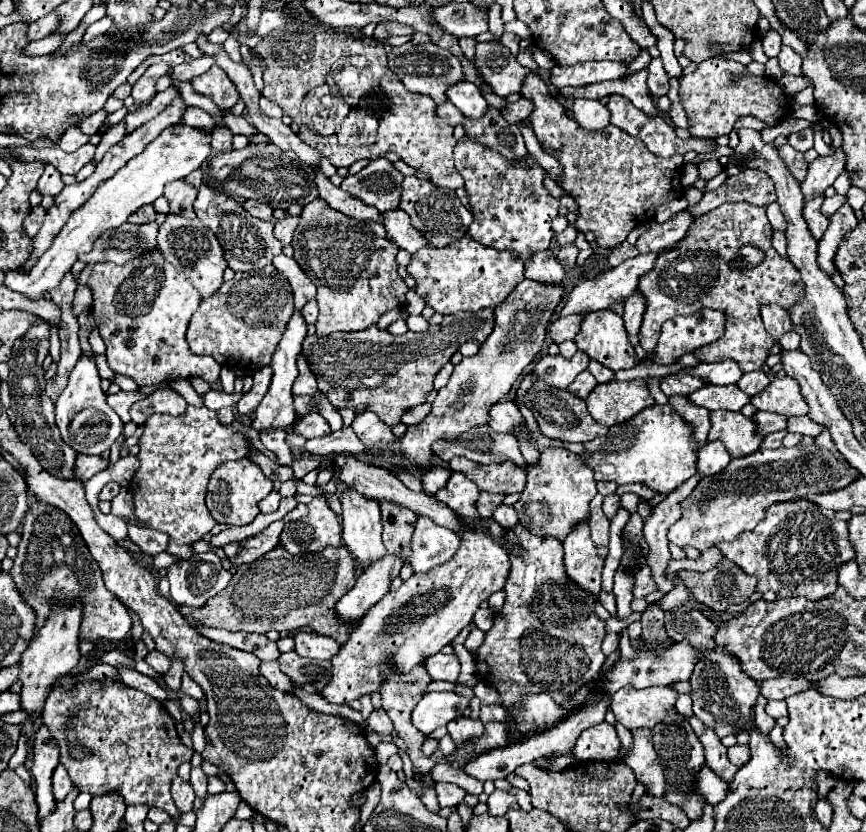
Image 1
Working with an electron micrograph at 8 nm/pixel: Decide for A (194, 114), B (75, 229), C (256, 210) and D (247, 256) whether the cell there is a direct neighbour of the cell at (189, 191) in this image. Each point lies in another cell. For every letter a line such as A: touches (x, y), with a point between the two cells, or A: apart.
A: apart
B: touches (169, 182)
C: apart
D: touches (193, 204)

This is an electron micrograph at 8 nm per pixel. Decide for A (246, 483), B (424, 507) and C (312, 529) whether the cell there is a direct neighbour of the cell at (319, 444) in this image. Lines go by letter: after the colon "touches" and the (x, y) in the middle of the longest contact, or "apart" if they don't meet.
A: apart
B: touches (344, 454)
C: apart

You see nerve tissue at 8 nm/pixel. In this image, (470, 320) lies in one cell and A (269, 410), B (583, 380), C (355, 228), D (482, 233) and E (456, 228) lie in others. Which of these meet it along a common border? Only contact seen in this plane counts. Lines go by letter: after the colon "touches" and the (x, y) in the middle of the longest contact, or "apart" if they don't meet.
A: touches (302, 343)
B: apart
C: touches (345, 331)
D: apart
E: apart

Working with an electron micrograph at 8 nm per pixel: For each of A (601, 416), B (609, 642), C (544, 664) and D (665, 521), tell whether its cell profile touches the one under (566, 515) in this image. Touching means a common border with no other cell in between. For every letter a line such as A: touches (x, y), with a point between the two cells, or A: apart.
A: apart
B: apart
C: touches (539, 534)
D: apart

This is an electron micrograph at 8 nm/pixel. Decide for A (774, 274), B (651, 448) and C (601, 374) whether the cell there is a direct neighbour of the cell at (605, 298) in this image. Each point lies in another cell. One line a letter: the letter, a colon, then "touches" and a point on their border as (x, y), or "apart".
A: touches (647, 272)
B: apart
C: apart

